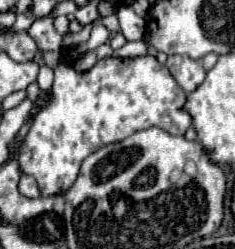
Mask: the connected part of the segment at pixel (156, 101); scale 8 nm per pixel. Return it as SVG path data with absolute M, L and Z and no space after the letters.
M143 55L135 59L105 57L99 59L89 71L83 73L75 71L73 67L67 67L67 63L59 63L55 67L51 101L37 113L27 137L19 147L17 159L21 165L21 173L35 177L43 197L65 193L75 183L79 175L79 167L85 161L85 157L109 143L117 143L133 135L135 131L147 127L161 127L171 135L185 135L185 131L191 125L191 117L181 109L183 103L185 103L185 91L171 77L169 69L151 55Z

